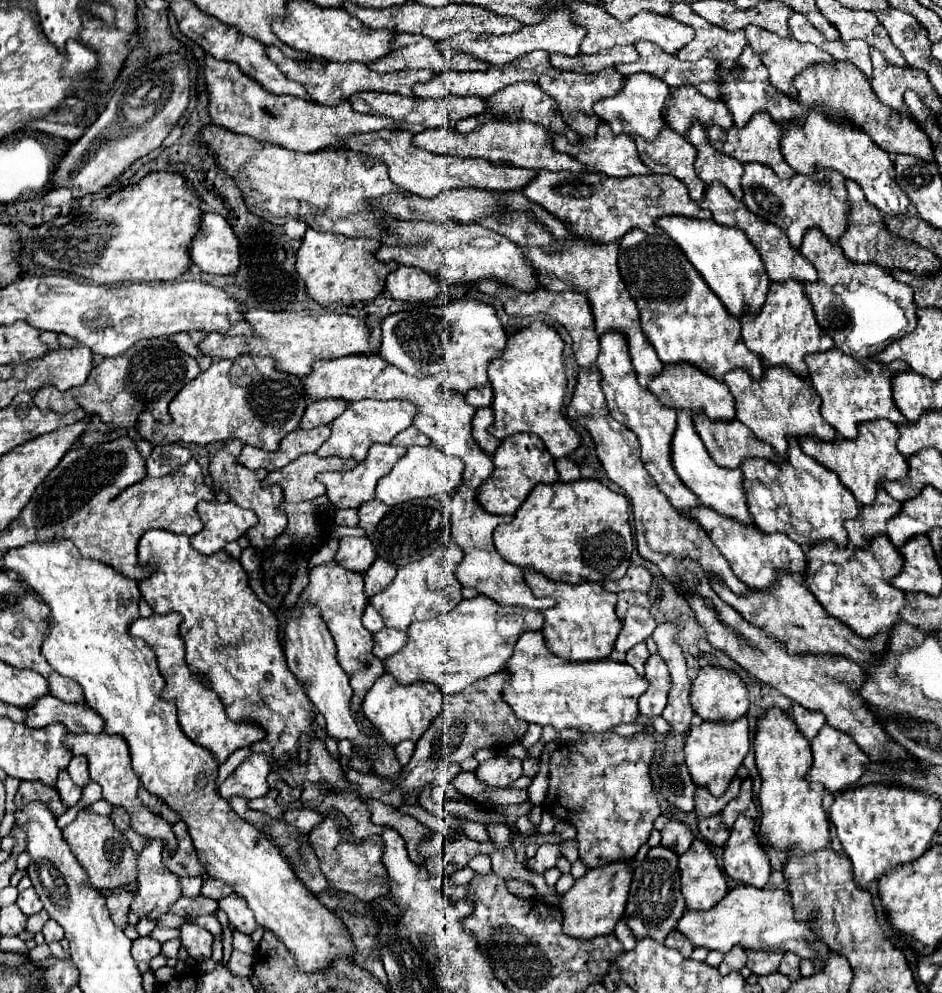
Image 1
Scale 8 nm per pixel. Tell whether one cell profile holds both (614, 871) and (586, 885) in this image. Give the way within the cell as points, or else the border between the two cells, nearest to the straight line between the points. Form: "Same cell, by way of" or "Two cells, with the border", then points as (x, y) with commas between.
Same cell, by way of (600, 883)

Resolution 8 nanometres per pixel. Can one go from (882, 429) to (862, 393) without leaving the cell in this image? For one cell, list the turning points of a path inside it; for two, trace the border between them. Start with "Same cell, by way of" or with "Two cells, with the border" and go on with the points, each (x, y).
Two cells, with the border (839, 436), (854, 440), (858, 436), (859, 424), (879, 418), (886, 418), (893, 424), (898, 425)

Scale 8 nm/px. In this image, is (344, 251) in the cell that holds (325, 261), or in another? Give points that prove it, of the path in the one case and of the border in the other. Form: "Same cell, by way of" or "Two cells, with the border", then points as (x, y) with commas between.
Same cell, by way of (329, 257)

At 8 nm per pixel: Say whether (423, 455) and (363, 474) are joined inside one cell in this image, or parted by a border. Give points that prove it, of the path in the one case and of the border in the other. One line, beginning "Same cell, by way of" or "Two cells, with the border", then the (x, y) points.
Two cells, with the border (376, 499), (377, 482), (384, 475), (390, 474), (393, 471), (395, 464), (398, 464), (399, 460), (407, 453), (407, 449)

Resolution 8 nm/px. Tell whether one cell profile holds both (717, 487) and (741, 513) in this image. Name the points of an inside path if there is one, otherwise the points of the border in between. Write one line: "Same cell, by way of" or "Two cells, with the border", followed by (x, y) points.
Same cell, by way of (723, 502)

